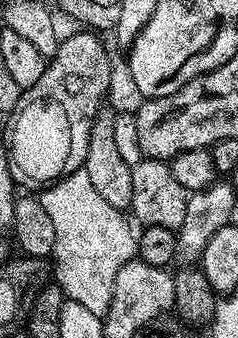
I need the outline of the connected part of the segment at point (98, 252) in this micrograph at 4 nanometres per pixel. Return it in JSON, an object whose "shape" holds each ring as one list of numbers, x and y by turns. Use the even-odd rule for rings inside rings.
{"shape":[[85,168,43,188,40,200,44,211,52,215,52,227,56,231,53,280,67,298,78,300,89,311,105,315,112,303,116,271,128,260,126,249,134,251,138,247,137,236,130,234,131,222,122,218,125,217,123,210,112,207,112,203,92,187,92,179,88,179]]}

